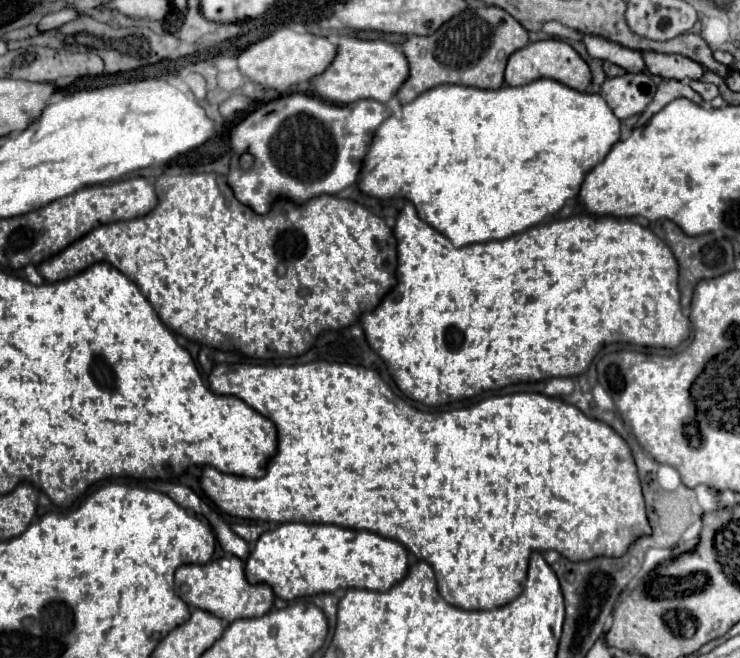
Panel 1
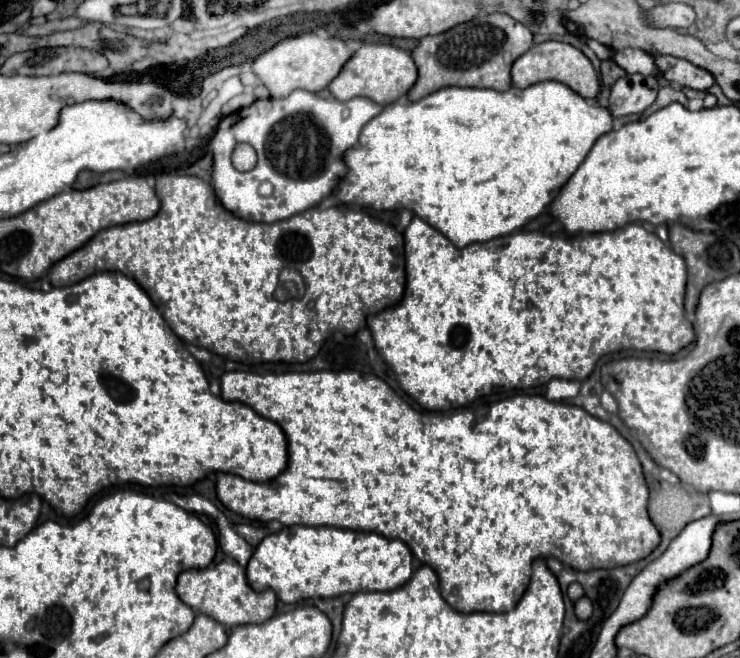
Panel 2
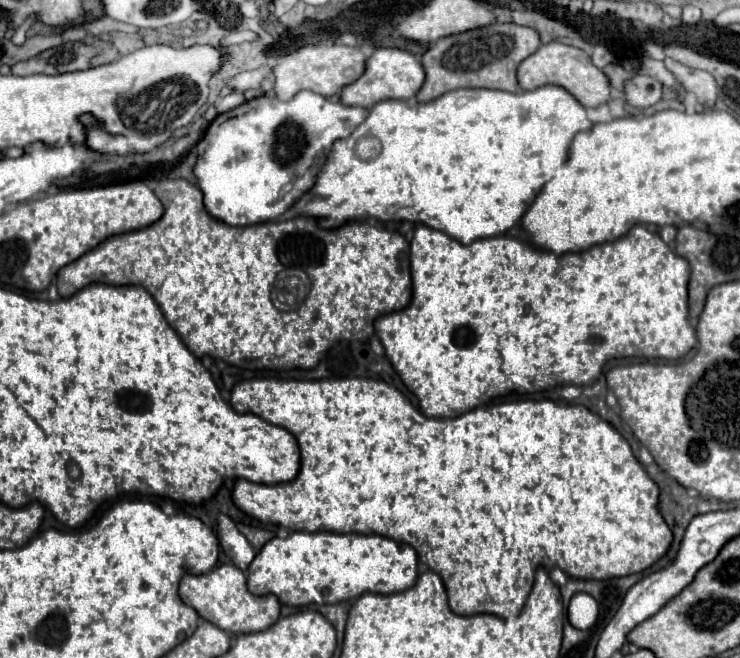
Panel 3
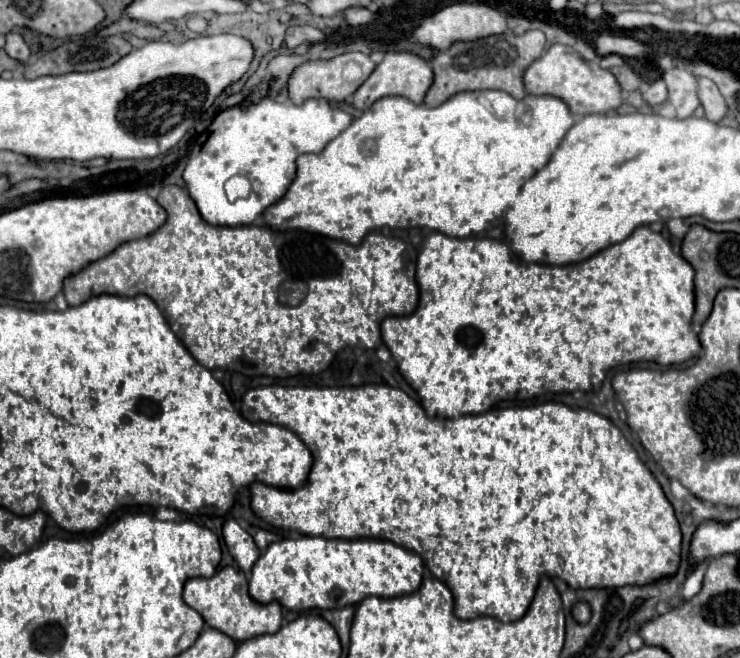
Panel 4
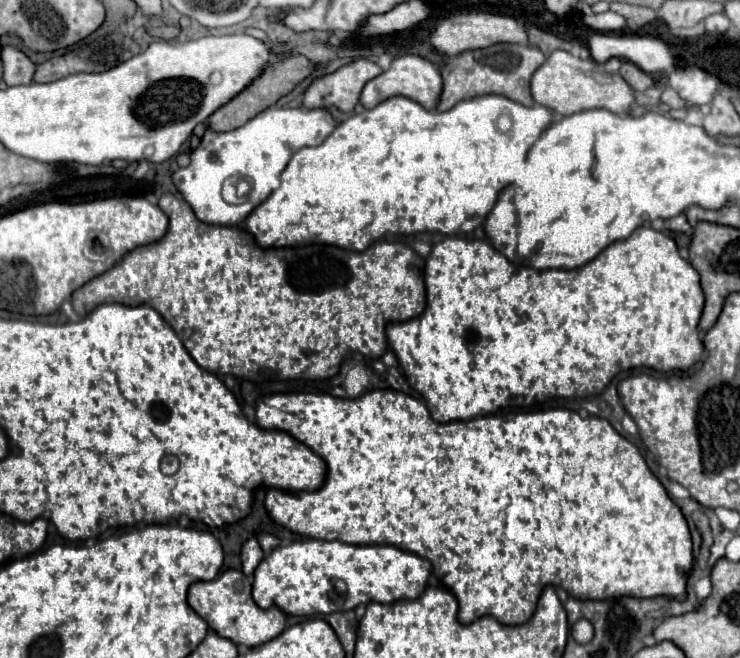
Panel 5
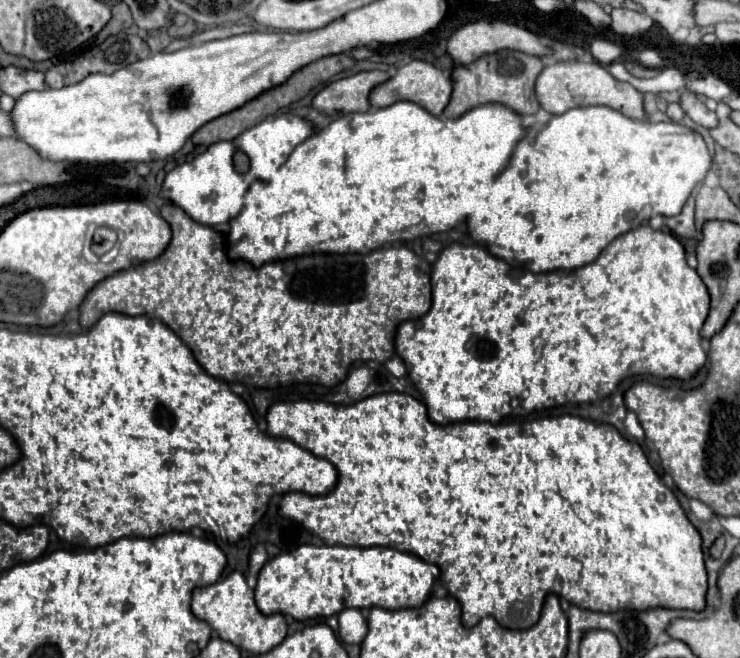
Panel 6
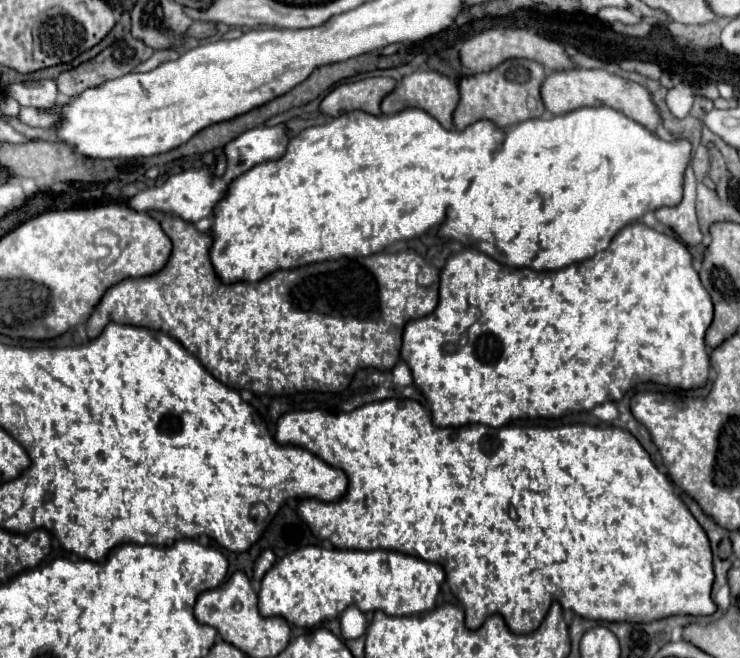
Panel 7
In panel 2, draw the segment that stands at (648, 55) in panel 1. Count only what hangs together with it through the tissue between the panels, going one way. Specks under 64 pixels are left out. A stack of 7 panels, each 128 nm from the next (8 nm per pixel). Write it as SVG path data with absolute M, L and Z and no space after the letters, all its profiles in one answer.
M654 56L654 60L656 60L660 74L674 84L678 82L680 86L686 86L692 90L702 90L702 92L708 92L714 86L714 76L710 72L706 72L704 68L694 66L688 60L680 60L674 56Z

